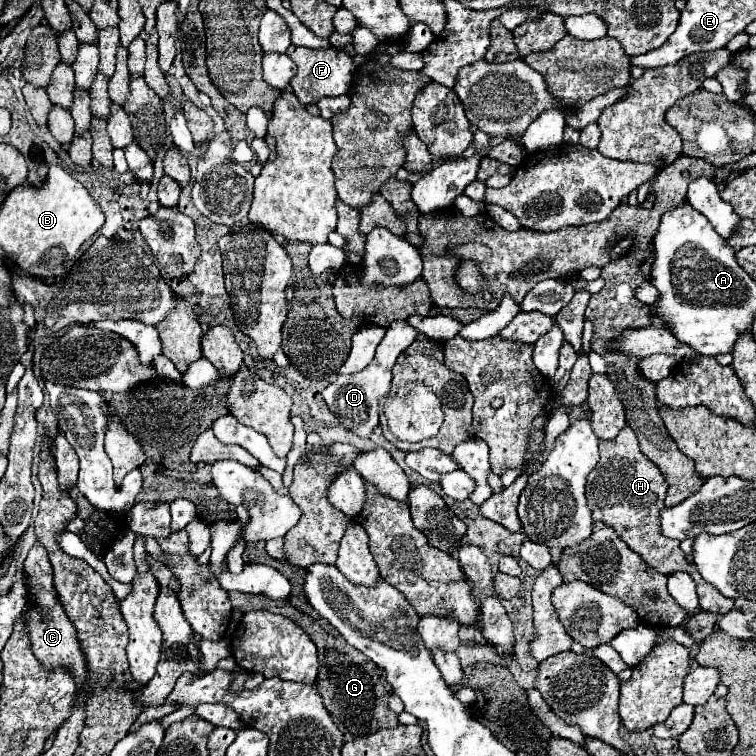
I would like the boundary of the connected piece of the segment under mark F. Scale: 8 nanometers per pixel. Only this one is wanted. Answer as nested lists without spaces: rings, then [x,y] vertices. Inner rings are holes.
[[[296,47],[296,51],[290,55],[290,59],[296,63],[298,71],[290,81],[290,87],[298,101],[302,105],[316,103],[320,97],[338,97],[346,95],[350,91],[352,73],[354,73],[354,61],[344,49],[328,47],[328,49],[308,49],[308,47]]]

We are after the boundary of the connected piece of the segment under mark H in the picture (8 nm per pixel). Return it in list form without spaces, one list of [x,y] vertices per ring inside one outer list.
[[[628,425],[614,439],[600,441],[600,461],[590,471],[586,481],[586,497],[588,507],[592,511],[592,519],[612,525],[616,533],[628,543],[628,547],[638,555],[642,555],[644,561],[652,565],[658,573],[672,575],[676,571],[686,571],[696,583],[700,607],[710,613],[724,615],[734,607],[734,599],[724,597],[718,589],[714,589],[700,577],[696,565],[686,561],[686,555],[680,549],[680,541],[666,539],[666,535],[662,535],[660,511],[666,507],[664,505],[666,491],[668,491],[666,479],[662,477],[660,469],[656,469],[650,463],[650,459],[640,451],[638,439]]]

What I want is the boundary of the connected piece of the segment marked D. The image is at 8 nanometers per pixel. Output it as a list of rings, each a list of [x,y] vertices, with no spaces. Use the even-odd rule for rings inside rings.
[[[394,321],[394,325],[388,327],[386,337],[382,339],[382,343],[378,345],[374,361],[366,369],[362,369],[360,373],[354,373],[354,375],[338,375],[322,391],[322,397],[324,397],[326,405],[330,407],[330,411],[340,415],[344,425],[350,431],[354,431],[356,435],[360,435],[360,437],[370,437],[372,435],[374,427],[378,425],[378,401],[382,397],[386,397],[388,391],[390,391],[394,361],[404,349],[408,349],[414,343],[416,337],[418,337],[418,329],[414,329],[408,321]]]

